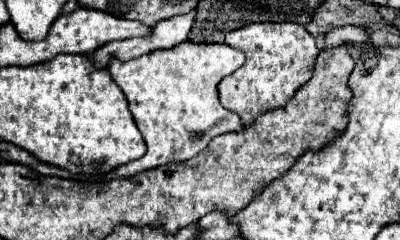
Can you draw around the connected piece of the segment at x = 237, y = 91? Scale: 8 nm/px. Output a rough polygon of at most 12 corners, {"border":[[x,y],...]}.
{"border":[[296,24],[226,34],[246,56],[218,84],[244,126],[312,76],[316,40]]}

